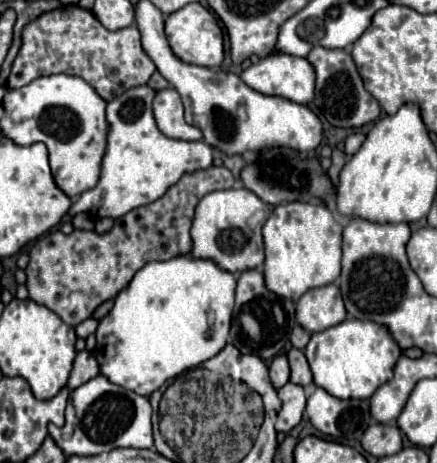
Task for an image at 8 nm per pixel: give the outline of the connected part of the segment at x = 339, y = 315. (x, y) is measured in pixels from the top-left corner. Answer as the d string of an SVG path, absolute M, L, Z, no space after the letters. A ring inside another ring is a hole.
M330 283L318 289L310 289L296 303L296 321L308 333L318 333L338 325L346 319L344 301L338 285Z

